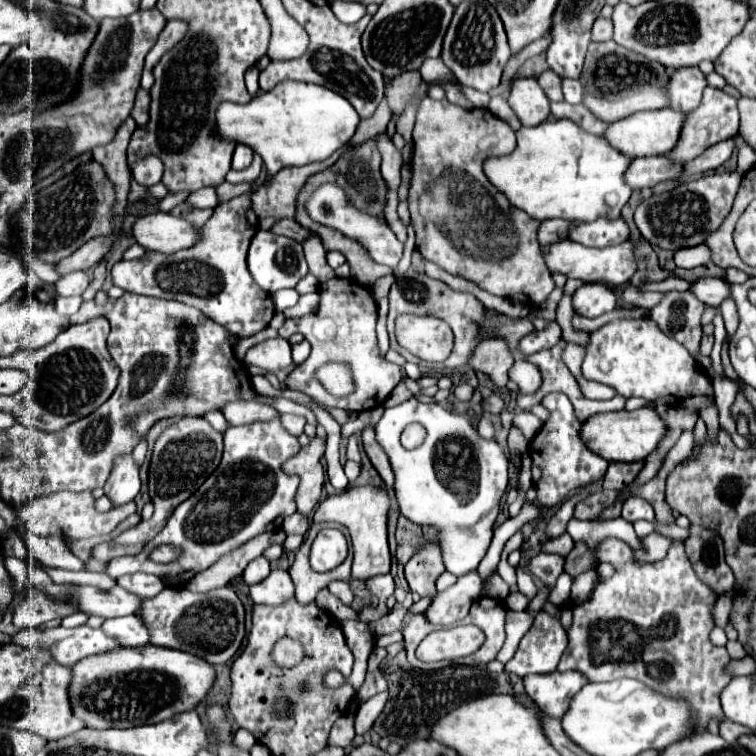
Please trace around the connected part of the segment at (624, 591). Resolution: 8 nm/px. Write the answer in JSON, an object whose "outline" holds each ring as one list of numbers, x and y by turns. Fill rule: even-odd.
{"outline":[[609,538,609,540,605,540,605,542,599,544,599,556,615,556,615,568,617,568,617,572,615,572,615,576,611,576,611,578,599,580,599,582,595,584,593,592,589,594,589,598,579,600,579,602,573,604,573,622,571,622,571,626,569,626,569,630,567,630,567,634,569,634,569,646,567,646,565,654,561,656,559,670,579,670,579,672,583,672,591,682,609,682,609,680,617,680,617,678,635,678,635,680,641,680,645,686,649,686,649,688,653,688,653,690,659,690,659,692,663,692,663,694,667,694,667,696,683,696,683,698,691,704,691,708,697,712,699,724,703,726,703,730,705,730,705,726,707,726,707,722,709,722,711,716,717,716,717,720,723,720,723,712,721,712,721,704,719,704,719,694,721,694,721,690,723,690,723,688,731,682,731,678,733,678,733,676,727,672,727,666,729,666,729,662,731,662,731,656,729,656,729,652,727,652,725,648,719,648,719,646,715,646,715,644,709,640,709,632,711,632,713,626,715,626,713,606,715,606,715,602,717,602,717,594,715,594,715,590,711,590,711,586,707,586,705,582,701,582,701,580,697,578,697,574,695,574,691,562,689,562,689,558,687,558,687,554,685,554,685,542,683,542,683,540,673,540,673,544,671,544,671,548,669,548,669,552,667,552,667,556,665,556,663,560,653,562,653,564,643,564,643,566,633,564,629,546,627,546,625,542,621,542,621,540,615,540,615,538],[609,626,611,626,611,632,615,632,615,628,635,628,635,630,637,630,637,646,635,646,635,644,633,644,633,646,629,644,629,660,603,662,603,660,599,658,599,654,595,652,595,644,597,644,599,636,601,636,603,632,609,632]]}

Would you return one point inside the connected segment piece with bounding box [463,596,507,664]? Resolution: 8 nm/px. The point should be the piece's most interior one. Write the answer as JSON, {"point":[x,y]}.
{"point":[489,614]}

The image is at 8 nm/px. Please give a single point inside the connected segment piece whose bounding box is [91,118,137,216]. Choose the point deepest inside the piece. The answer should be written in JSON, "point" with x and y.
{"point":[112,157]}

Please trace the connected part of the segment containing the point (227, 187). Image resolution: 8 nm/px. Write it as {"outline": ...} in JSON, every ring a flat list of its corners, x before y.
{"outline":[[223,182,223,184,219,184,215,190,217,190,221,202,227,202,227,200,231,200,231,198,235,198,235,196,241,196,241,194,251,192,251,190,253,190,253,184,247,184,247,182,241,182,241,184]]}

